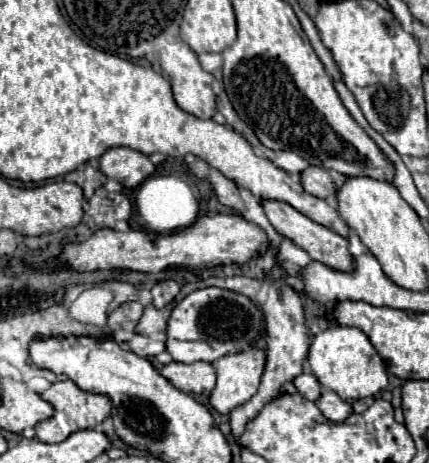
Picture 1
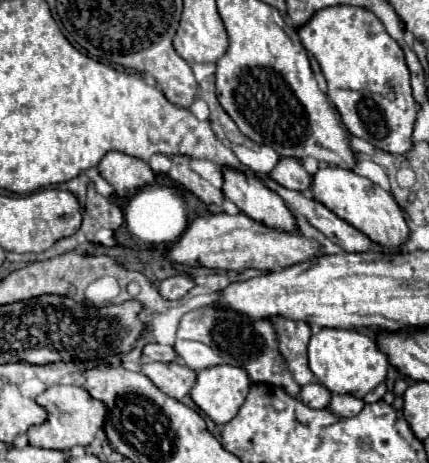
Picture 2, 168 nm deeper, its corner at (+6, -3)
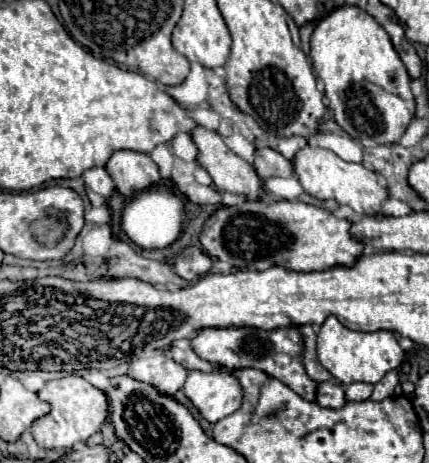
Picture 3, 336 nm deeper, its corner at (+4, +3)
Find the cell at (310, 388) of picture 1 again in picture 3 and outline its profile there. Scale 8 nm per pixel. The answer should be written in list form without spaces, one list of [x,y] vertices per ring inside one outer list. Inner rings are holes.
[[[321,382],[317,386],[315,402],[323,408],[341,408],[345,404],[343,386],[337,384],[337,382]]]

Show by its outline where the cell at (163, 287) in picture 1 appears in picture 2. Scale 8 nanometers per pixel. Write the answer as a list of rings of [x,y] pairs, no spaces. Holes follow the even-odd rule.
[[[175,274],[175,276],[169,276],[165,278],[161,284],[159,284],[159,292],[163,298],[167,300],[179,300],[183,298],[191,288],[195,286],[191,274]]]

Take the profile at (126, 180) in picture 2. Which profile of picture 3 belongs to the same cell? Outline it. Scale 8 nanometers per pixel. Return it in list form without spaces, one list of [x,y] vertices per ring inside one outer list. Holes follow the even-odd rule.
[[[133,150],[113,152],[105,170],[113,178],[117,192],[125,198],[133,196],[133,192],[139,192],[143,188],[149,188],[151,184],[161,182],[159,168],[151,160],[151,156]]]

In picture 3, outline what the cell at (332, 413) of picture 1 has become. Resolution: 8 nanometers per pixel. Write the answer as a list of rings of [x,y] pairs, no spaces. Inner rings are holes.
[[[357,382],[357,384],[345,386],[343,390],[345,390],[345,400],[347,400],[347,402],[363,402],[363,400],[369,400],[369,398],[371,398],[373,386],[371,386],[371,384]]]

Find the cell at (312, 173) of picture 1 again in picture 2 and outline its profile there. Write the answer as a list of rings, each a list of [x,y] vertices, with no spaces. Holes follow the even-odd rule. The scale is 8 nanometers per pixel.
[[[279,158],[277,166],[269,172],[269,178],[289,190],[307,190],[311,186],[311,174],[299,164],[297,158]]]

